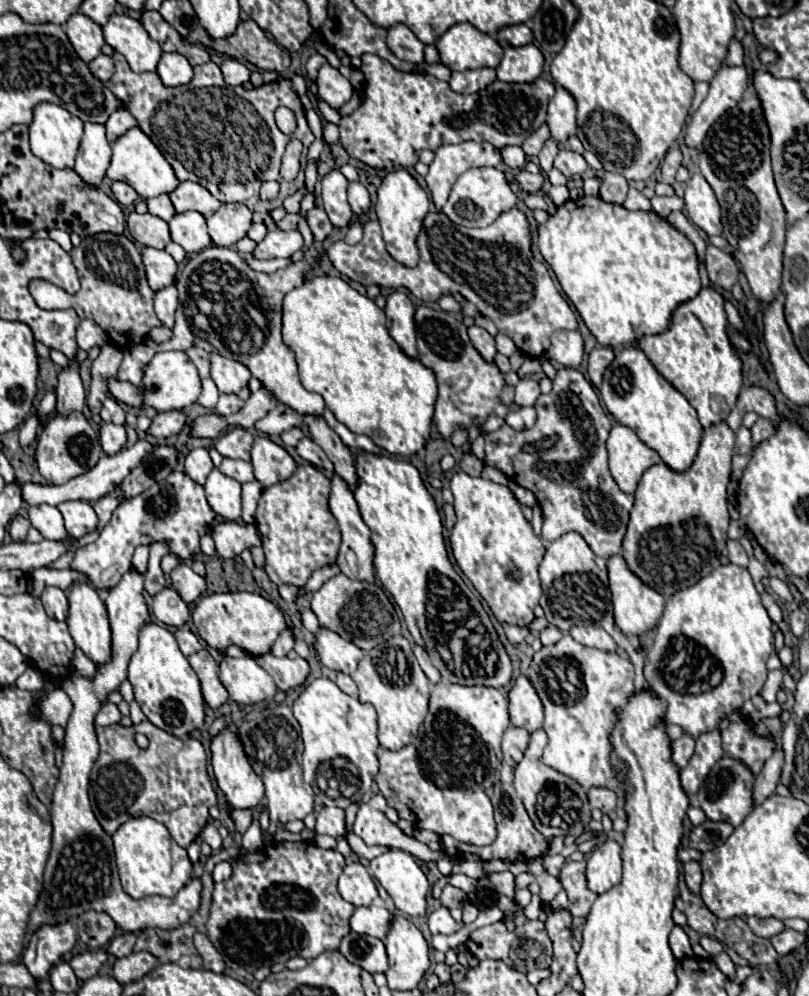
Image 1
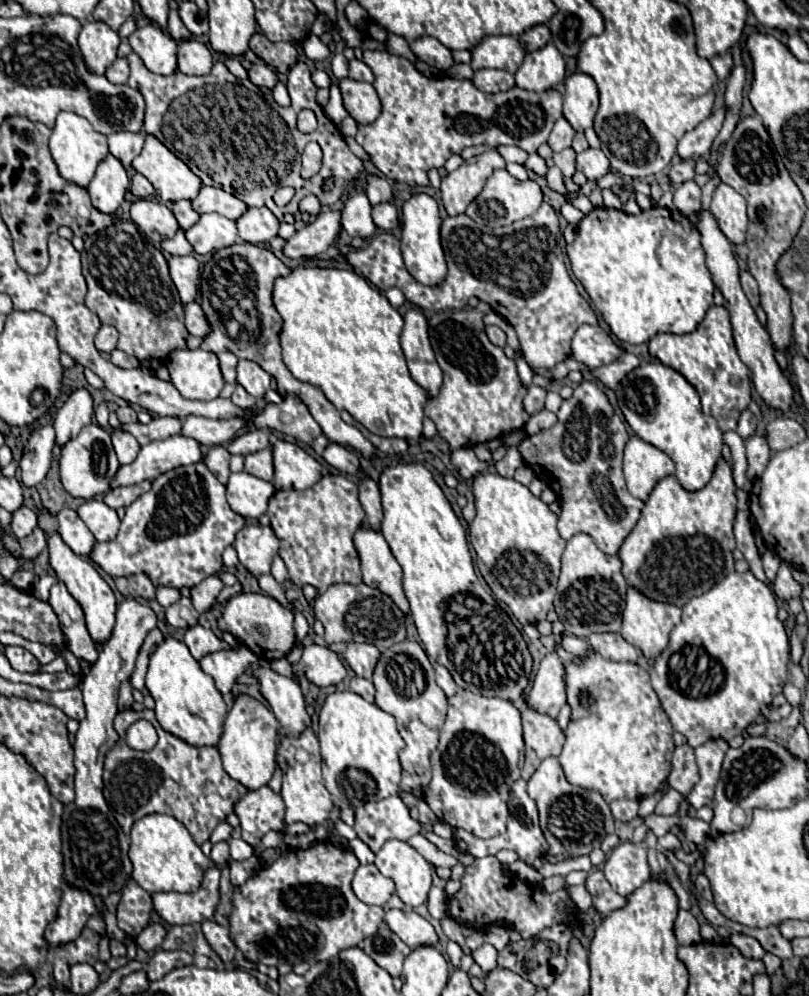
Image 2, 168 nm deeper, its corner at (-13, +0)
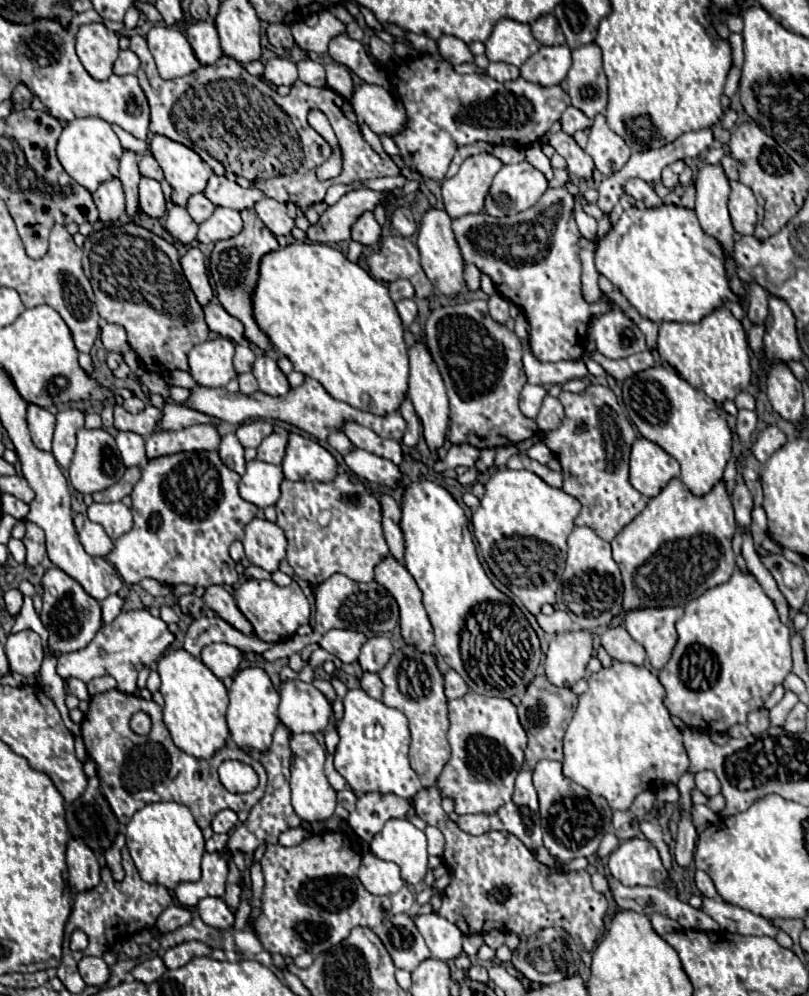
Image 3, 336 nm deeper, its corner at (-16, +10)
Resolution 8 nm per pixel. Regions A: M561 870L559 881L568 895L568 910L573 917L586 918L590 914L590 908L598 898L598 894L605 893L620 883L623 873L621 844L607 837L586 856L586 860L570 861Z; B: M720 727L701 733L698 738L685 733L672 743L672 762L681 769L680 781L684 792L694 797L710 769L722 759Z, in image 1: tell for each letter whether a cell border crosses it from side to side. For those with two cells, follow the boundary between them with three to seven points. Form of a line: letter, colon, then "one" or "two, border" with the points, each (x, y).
A: two, border (586, 860), (584, 870), (586, 885), (597, 894)
B: two, border (696, 738), (693, 753), (682, 769)

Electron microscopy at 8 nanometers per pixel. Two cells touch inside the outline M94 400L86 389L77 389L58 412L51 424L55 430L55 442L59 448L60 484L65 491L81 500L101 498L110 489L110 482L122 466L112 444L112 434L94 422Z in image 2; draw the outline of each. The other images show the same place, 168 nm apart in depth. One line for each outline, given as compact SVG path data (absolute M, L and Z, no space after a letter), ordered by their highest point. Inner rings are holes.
M77 389L58 412L54 413L55 421L51 424L55 430L57 448L62 448L66 442L77 437L81 429L94 422L94 400L86 389Z
M91 422L81 429L77 437L66 442L66 445L59 449L59 456L59 482L69 495L81 500L106 495L111 489L110 482L122 466L113 448L112 434L105 431L97 422Z

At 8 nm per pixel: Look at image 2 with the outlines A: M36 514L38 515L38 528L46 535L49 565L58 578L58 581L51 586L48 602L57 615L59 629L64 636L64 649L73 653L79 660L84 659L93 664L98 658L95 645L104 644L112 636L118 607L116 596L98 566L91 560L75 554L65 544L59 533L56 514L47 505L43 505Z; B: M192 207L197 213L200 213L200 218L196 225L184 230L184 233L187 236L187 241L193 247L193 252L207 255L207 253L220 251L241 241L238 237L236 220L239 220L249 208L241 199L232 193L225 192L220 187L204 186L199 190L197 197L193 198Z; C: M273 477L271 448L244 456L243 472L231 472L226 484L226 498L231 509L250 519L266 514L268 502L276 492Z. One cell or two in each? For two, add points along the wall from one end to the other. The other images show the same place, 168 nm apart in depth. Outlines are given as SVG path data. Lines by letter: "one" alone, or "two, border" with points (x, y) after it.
A: two, border (58, 580), (81, 607), (86, 629), (89, 636), (96, 643)
B: two, border (200, 215), (206, 212), (218, 212), (235, 221)
C: two, border (244, 470), (258, 476), (271, 482)

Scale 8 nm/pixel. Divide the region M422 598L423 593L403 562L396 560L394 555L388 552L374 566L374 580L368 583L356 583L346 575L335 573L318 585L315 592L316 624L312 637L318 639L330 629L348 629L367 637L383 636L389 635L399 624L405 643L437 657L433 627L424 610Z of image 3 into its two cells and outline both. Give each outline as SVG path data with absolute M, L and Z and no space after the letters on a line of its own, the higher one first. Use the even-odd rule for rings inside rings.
M388 552L374 566L374 580L384 586L385 589L388 589L397 601L400 613L399 625L401 627L401 634L406 641L405 643L416 646L421 652L427 652L437 657L433 627L429 622L429 617L422 603L423 593L420 592L418 584L414 580L414 577L410 575L403 562L396 560L394 555Z
M335 573L318 585L315 601L316 624L313 627L314 635L312 635L314 639L318 639L330 629L348 629L367 637L389 635L398 626L400 620L396 599L376 580L356 583L346 575Z

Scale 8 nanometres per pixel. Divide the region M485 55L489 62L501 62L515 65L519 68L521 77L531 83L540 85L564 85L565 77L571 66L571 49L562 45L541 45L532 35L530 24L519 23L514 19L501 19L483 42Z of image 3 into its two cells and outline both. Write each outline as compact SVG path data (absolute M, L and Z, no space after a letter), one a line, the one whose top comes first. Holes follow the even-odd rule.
M507 18L498 21L483 45L489 62L508 63L516 68L521 67L528 56L541 47L541 43L532 35L530 24Z
M541 45L536 53L529 55L519 67L521 77L540 85L564 85L571 66L571 49L562 45Z

